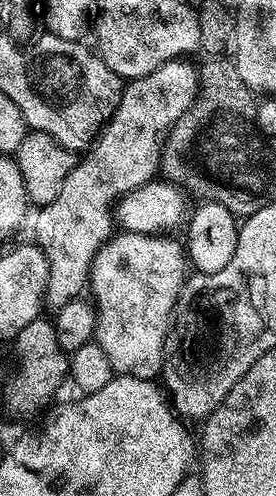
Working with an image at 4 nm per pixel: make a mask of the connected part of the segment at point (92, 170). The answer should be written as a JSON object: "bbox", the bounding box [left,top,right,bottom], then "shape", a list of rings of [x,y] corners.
{"bbox":[34,60,199,287],"shape":[[[175,60],[164,64],[160,68],[156,68],[156,72],[148,72],[148,76],[140,76],[139,78],[131,78],[123,85],[122,95],[118,101],[118,106],[114,110],[114,115],[106,121],[105,126],[102,127],[102,133],[94,139],[92,145],[75,161],[72,172],[68,172],[68,176],[64,180],[64,184],[60,184],[60,188],[56,192],[56,200],[52,200],[48,205],[41,207],[37,211],[38,215],[34,218],[34,238],[39,250],[41,250],[43,256],[46,258],[46,264],[48,267],[48,282],[51,287],[58,286],[66,278],[66,273],[74,266],[74,258],[86,258],[85,260],[93,259],[95,250],[111,237],[112,229],[110,230],[110,222],[112,226],[112,203],[121,198],[123,194],[127,194],[129,190],[135,190],[140,188],[146,182],[155,181],[156,175],[154,174],[158,170],[158,138],[163,137],[164,131],[169,129],[171,123],[175,122],[177,118],[182,117],[182,114],[193,103],[197,95],[197,87],[199,83],[199,71],[193,66],[190,67],[186,60]]]}

